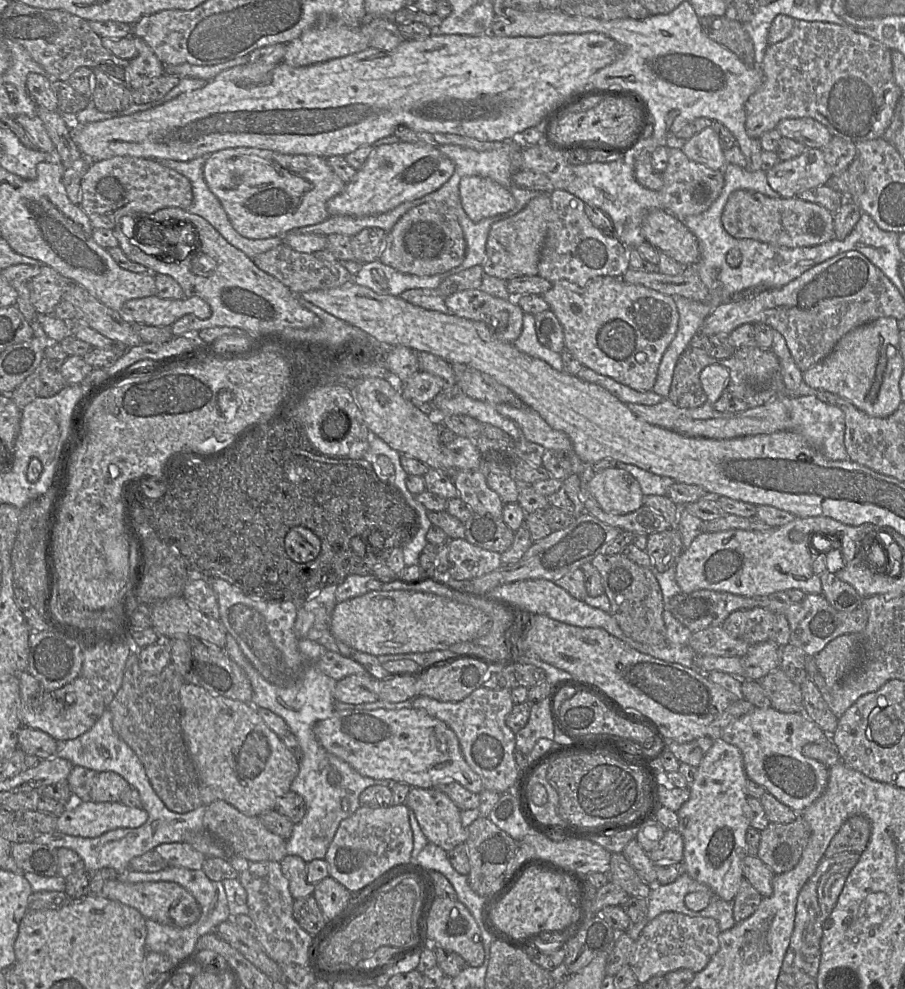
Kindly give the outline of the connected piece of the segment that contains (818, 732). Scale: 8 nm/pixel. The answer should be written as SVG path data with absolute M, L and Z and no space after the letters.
M755 707L728 724L722 730L721 738L741 751L749 780L764 786L780 802L797 813L801 813L819 798L827 787L828 767L805 757L802 748L808 743L831 744L831 736L803 712L783 713L772 707Z

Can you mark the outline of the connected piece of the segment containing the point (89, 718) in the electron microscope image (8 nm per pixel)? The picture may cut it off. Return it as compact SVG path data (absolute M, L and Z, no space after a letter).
M27 670L19 673L19 716L22 726L39 729L57 742L73 740L91 729L107 706L94 687L83 677L55 690L47 690Z

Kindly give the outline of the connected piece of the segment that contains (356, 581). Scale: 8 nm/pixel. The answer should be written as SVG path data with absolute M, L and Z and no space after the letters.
M350 575L346 577L346 579L340 584L340 585L330 585L327 586L320 591L318 591L315 595L313 595L311 598L309 598L307 601L305 601L302 604L298 604L298 610L297 610L297 616L295 620L295 632L299 639L308 639L317 642L318 644L324 646L327 651L337 652L340 655L344 657L351 658L358 662L365 670L366 672L371 675L376 680L383 680L387 679L388 672L382 667L381 663L378 661L378 657L364 653L361 651L358 651L347 644L343 643L342 641L336 639L330 630L330 621L331 621L331 615L334 610L334 607L337 603L362 596L370 591L377 591L377 590L368 590L366 583L372 579L378 579L375 575Z

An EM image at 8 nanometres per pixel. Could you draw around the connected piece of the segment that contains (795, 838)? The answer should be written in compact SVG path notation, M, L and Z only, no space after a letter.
M797 815L790 823L769 822L760 835L757 856L775 874L779 874L791 870L798 864L808 844L811 829L807 821L801 815Z

